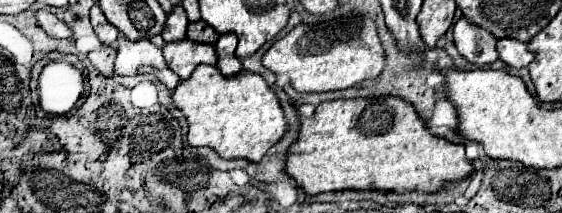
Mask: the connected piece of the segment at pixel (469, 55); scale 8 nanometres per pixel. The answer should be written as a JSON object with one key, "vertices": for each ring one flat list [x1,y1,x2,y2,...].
{"vertices":[[464,16,454,24,454,46,468,62,478,66,492,64,494,60,498,60,496,38]]}

